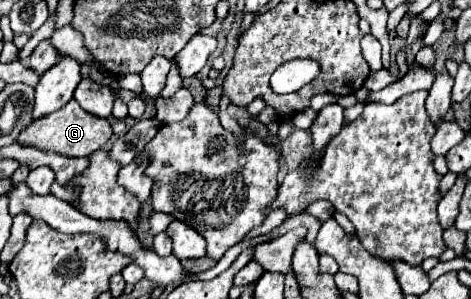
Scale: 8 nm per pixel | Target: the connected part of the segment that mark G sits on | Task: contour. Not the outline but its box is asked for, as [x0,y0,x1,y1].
[17,99,113,157]

